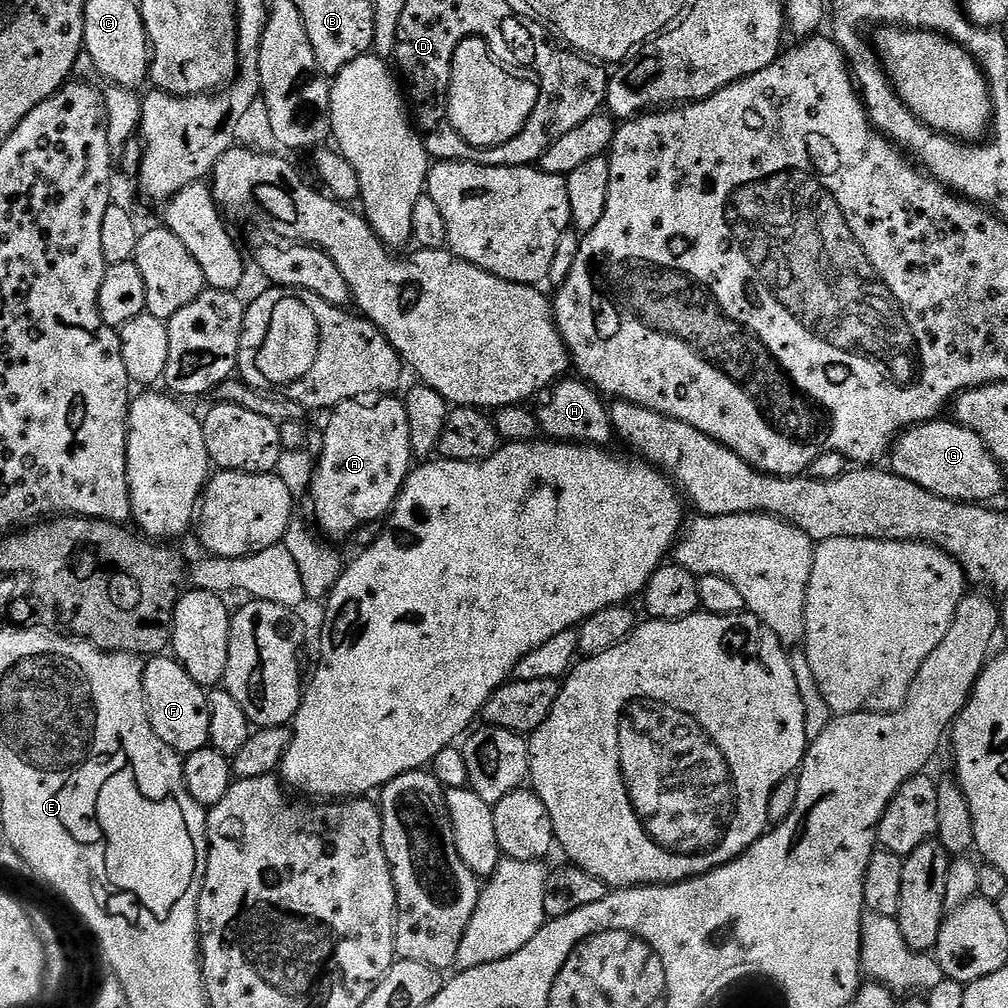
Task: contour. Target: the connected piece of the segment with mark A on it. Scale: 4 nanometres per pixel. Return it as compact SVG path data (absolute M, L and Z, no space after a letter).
M392 394L381 395L376 405L347 400L331 409L332 417L324 428L324 445L314 464L310 489L315 527L325 537L348 536L363 524L383 521L400 497L404 479L414 467L414 455L405 401L396 398Z

